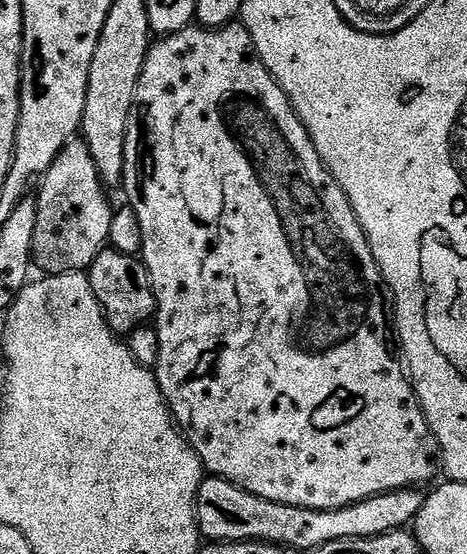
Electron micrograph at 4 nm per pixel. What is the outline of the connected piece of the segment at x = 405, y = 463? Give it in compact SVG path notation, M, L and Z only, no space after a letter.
M232 23L220 29L204 29L202 27L182 29L168 37L159 37L148 49L147 58L135 88L135 102L131 105L127 120L125 163L123 164L121 189L127 192L126 204L137 215L137 223L141 223L141 239L143 240L141 260L144 267L147 268L151 286L155 292L153 328L159 340L159 361L154 365L153 372L156 379L159 380L163 398L167 400L167 407L171 411L175 424L179 426L183 436L190 443L191 450L198 455L199 462L203 464L203 468L208 474L232 481L238 489L249 491L261 499L269 499L273 503L285 503L293 507L316 509L317 511L333 511L341 507L349 507L356 505L359 501L369 499L373 495L381 495L389 491L423 487L426 481L434 479L435 469L437 473L437 446L431 435L431 428L427 425L423 409L419 405L418 399L415 398L415 390L411 388L404 362L397 352L396 342L393 340L393 325L389 320L389 297L385 292L385 282L383 274L379 271L379 264L375 262L375 256L369 247L365 231L361 227L345 191L341 191L341 187L335 182L333 175L317 155L317 151L313 147L305 127L293 111L285 91L281 91L281 87L275 82L273 75L269 75L269 71L255 54L253 39L242 23Z

